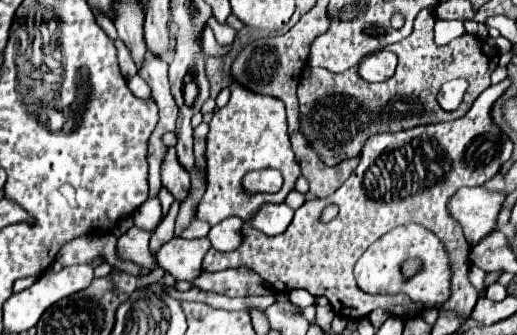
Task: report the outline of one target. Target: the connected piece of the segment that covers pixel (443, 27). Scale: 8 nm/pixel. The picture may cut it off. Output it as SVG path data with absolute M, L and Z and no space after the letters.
M436 19L436 23L434 23L434 41L436 41L436 45L446 45L448 41L452 41L452 39L464 35L464 33L466 31L464 31L462 21Z

